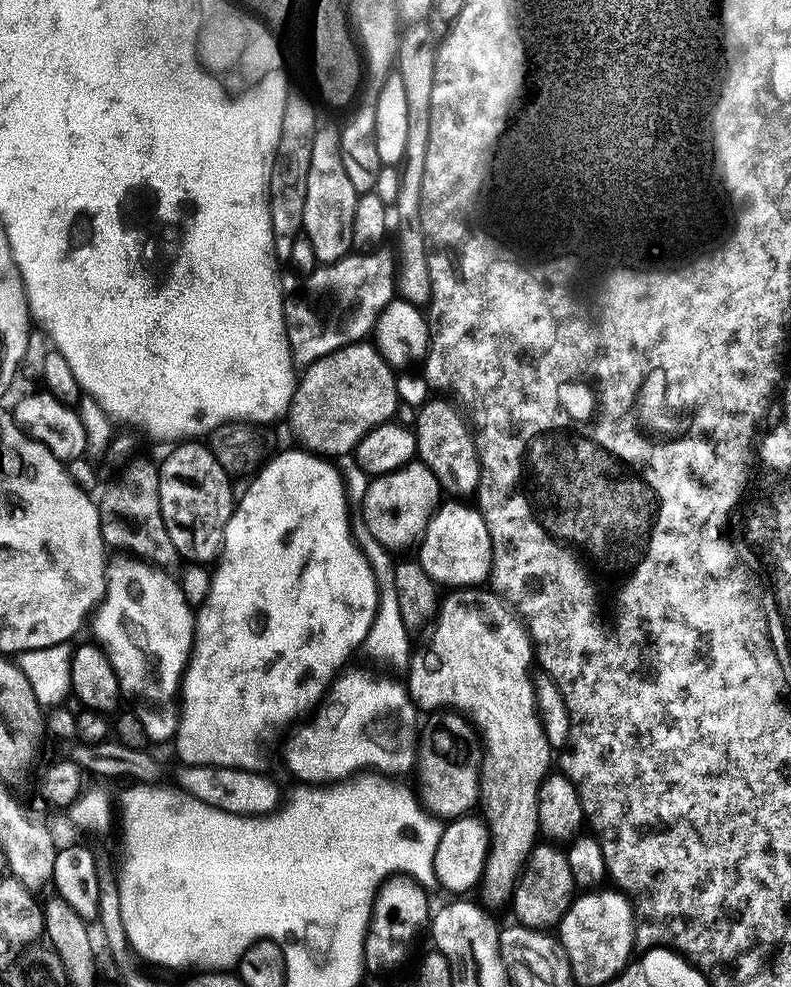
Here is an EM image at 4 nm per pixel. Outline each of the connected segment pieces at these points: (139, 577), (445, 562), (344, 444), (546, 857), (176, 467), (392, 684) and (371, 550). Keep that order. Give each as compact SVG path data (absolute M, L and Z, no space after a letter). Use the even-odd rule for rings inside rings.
M116 554L116 557L109 559L106 564L106 583L104 586L104 598L96 605L94 615L90 620L90 628L92 624L92 632L95 643L107 652L110 658L110 666L114 666L114 674L120 683L120 691L125 697L133 698L137 692L140 692L140 701L142 697L148 696L148 700L168 700L177 698L180 691L180 685L184 679L184 670L188 666L188 658L192 655L192 642L196 635L196 618L194 615L193 605L186 602L186 598L180 589L179 579L175 575L169 574L163 568L157 568L146 559L137 558L132 554Z
M452 498L447 502L441 503L435 515L428 524L424 538L418 545L418 563L424 568L430 579L437 585L449 584L449 589L471 588L485 583L492 575L492 543L490 542L490 530L486 530L484 515L480 513L479 507L472 508L468 502L461 502L459 499Z
M357 342L347 344L314 363L307 365L299 373L296 389L288 407L286 424L292 427L292 432L301 440L307 451L325 458L339 458L355 453L358 442L370 434L378 426L389 423L396 412L396 406L401 403L396 389L397 373L383 360L372 342Z
M540 842L528 855L516 892L512 895L510 909L516 915L515 923L525 928L552 930L559 925L561 918L568 913L574 893L577 891L574 874L570 874L570 862L567 851L559 852L552 842Z
M180 442L173 448L176 449L171 449L167 453L170 457L170 464L164 464L170 470L160 470L160 505L162 506L162 518L166 522L166 530L170 534L170 542L174 542L177 553L183 556L186 552L191 553L192 541L189 531L184 531L189 517L184 513L184 508L182 510L178 508L178 502L182 500L182 496L178 494L180 492L178 490L180 482L184 480L184 482L198 484L196 480L200 480L200 474L202 474L202 488L192 488L190 490L190 492L194 492L194 498L190 498L190 500L194 500L194 504L200 504L200 508L194 506L194 510L190 510L190 518L214 518L216 522L226 523L228 517L232 515L234 495L232 496L232 484L230 482L232 480L229 472L223 467L220 460L215 457L207 443ZM176 460L178 460L178 464L176 464ZM174 500L176 500L176 504L174 504ZM177 517L184 520L179 522Z
M347 672L333 680L331 688L315 709L314 715L304 722L309 724L301 723L291 733L293 736L284 748L284 760L288 763L289 770L300 779L297 781L307 782L312 786L323 786L329 782L343 780L361 770L375 770L381 774L413 771L418 751L418 708L413 704L407 687L401 681L399 684L396 680L386 680L382 676L370 676L366 672Z
M359 510L353 511L350 516L352 525L352 536L356 540L356 545L362 550L368 565L372 567L372 573L376 579L376 590L378 592L378 606L374 614L374 622L366 634L362 645L362 652L365 652L372 660L377 660L384 668L404 668L409 667L408 655L412 652L412 644L407 627L403 625L401 611L398 608L398 591L395 589L395 570L397 561L392 560L393 553L370 534L366 527L366 518Z

